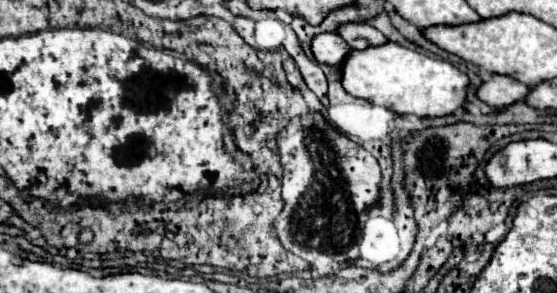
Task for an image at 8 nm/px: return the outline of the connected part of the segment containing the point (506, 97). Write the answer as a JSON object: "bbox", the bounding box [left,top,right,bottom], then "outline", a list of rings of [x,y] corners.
{"bbox":[477,75,531,109],"outline":[[[491,75],[487,81],[483,81],[483,85],[477,89],[477,95],[481,101],[485,101],[489,107],[493,109],[505,109],[513,103],[521,103],[525,101],[525,97],[529,95],[531,87],[505,77],[505,75]]]}

